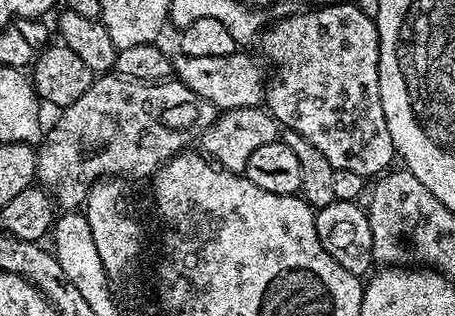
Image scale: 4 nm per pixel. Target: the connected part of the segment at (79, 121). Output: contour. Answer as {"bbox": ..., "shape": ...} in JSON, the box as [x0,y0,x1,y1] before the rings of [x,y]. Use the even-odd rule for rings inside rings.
{"bbox":[37,73,216,209],"shape":[[[102,73],[94,84],[72,105],[61,108],[54,128],[47,130],[37,144],[38,174],[37,182],[50,192],[62,209],[78,209],[85,204],[86,195],[99,179],[106,177],[127,177],[135,175],[142,179],[153,176],[159,167],[165,165],[171,157],[187,150],[193,141],[201,140],[202,134],[216,118],[216,108],[212,101],[192,93],[188,85],[179,83],[171,77],[165,83],[145,83],[135,79],[126,79],[117,73]]]}

